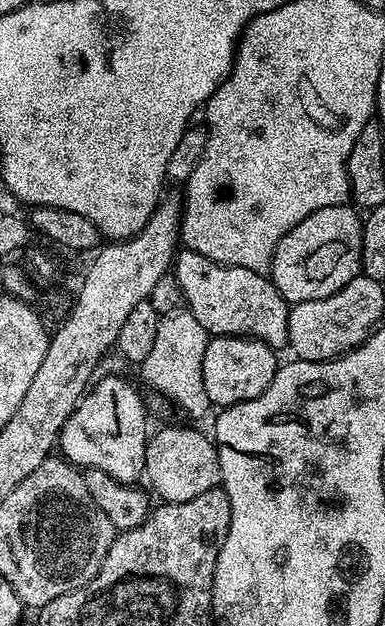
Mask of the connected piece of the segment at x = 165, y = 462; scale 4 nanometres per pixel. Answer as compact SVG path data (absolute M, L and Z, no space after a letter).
M162 427L151 434L146 441L146 471L145 482L150 482L149 490L163 503L179 503L192 501L192 497L200 497L200 493L208 493L222 482L220 457L218 448L209 434L197 431L194 427Z

